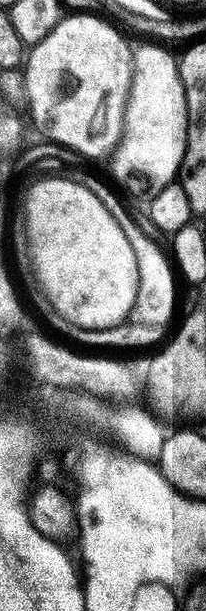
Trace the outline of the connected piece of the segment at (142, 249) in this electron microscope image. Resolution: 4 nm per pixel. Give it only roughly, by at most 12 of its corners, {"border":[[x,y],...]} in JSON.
{"border":[[56,165],[94,191],[134,250],[138,295],[131,320],[167,326],[176,313],[178,273],[169,254],[128,214],[107,180]]}

